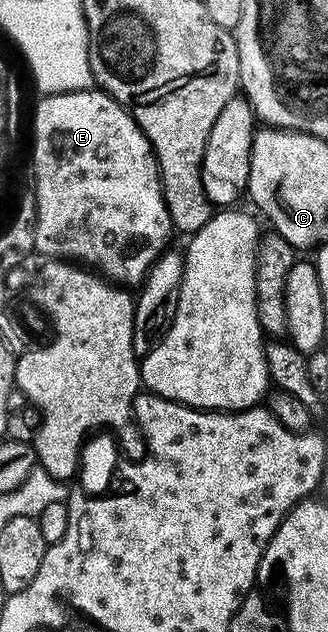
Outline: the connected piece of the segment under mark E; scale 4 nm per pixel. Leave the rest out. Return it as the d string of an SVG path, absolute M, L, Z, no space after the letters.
M96 87L83 89L77 93L55 93L48 98L40 99L35 102L30 121L35 126L34 144L31 146L34 173L36 173L34 186L37 195L36 225L33 235L35 252L37 254L40 252L40 255L48 259L67 259L73 263L83 263L95 270L101 278L121 287L139 286L140 282L144 280L144 276L150 271L150 267L156 262L157 257L164 252L169 244L168 236L173 236L174 233L172 220L164 202L164 188L160 182L160 168L156 162L152 144L146 139L146 135L138 127L136 120L130 116L128 110L120 106L108 93Z

